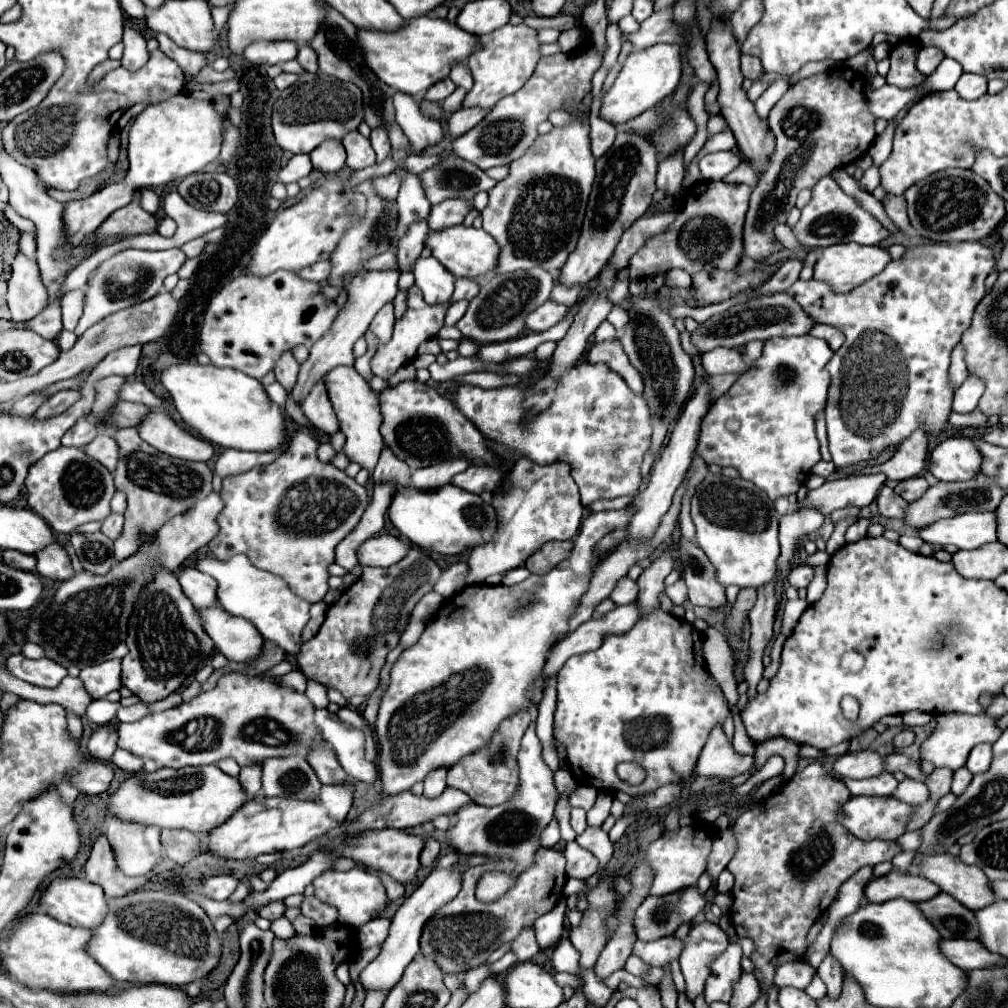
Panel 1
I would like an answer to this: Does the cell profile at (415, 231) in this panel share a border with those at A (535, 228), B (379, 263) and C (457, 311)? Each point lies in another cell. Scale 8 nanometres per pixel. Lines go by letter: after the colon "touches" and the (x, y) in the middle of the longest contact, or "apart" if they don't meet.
A: apart
B: touches (396, 259)
C: apart

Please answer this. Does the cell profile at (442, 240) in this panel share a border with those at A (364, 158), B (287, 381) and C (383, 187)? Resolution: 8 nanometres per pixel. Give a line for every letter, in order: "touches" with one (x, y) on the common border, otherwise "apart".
A: apart
B: apart
C: apart

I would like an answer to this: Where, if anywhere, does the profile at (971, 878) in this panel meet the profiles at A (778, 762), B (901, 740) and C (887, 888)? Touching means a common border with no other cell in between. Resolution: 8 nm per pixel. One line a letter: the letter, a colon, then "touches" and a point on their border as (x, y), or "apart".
A: apart
B: apart
C: touches (929, 880)

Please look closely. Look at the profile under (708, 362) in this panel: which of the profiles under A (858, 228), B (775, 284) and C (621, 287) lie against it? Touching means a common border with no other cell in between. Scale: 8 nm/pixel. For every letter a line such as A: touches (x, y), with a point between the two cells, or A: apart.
A: apart
B: apart
C: apart

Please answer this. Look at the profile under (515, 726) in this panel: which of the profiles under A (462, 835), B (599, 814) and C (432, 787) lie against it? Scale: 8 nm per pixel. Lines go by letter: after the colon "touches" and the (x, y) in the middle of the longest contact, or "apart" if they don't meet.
A: touches (518, 776)
B: apart
C: touches (446, 777)

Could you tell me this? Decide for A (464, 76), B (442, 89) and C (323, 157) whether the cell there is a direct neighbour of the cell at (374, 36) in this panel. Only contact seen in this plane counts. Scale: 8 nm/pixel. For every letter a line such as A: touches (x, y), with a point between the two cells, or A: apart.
A: touches (453, 63)
B: touches (433, 83)
C: apart

